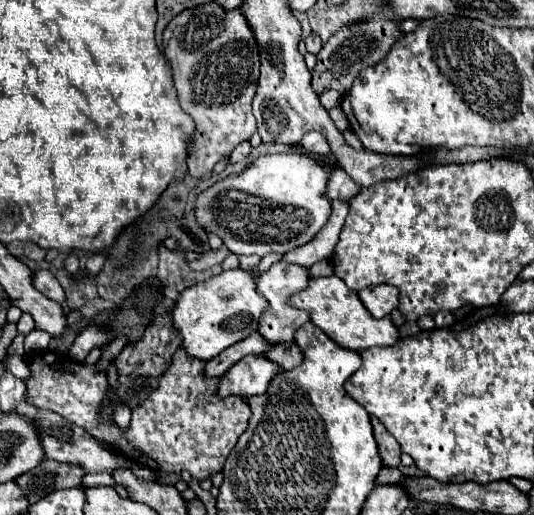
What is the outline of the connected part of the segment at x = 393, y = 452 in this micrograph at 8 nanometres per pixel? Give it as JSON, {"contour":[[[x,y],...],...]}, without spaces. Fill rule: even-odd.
{"contour":[[[371,417],[371,425],[373,425],[373,433],[375,433],[375,441],[377,441],[381,463],[385,467],[399,467],[401,449],[397,445],[397,441],[385,431],[385,427],[381,425],[381,421],[377,421],[377,417]]]}

